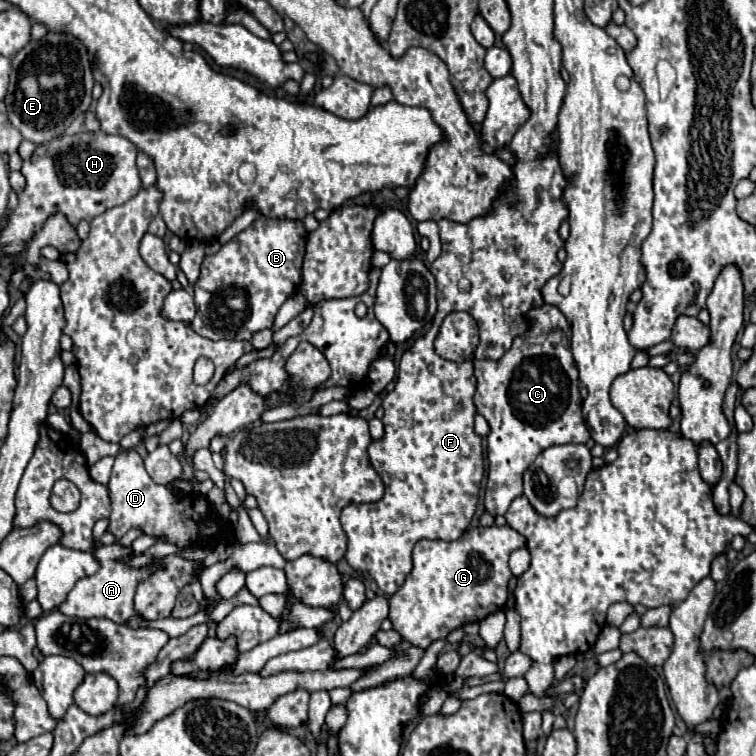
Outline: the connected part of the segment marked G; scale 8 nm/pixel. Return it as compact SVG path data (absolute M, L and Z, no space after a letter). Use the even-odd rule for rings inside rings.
M510 526L470 528L458 540L452 540L452 542L420 540L412 552L412 560L414 560L412 572L408 574L400 590L390 598L392 628L410 644L426 650L434 640L444 638L448 632L468 622L480 622L488 614L502 610L508 598L508 582L512 578L512 572L508 568L508 556L512 550L518 550L524 546L526 546L526 538L518 534L516 530L512 530Z

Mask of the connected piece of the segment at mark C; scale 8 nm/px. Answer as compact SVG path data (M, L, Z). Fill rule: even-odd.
M548 304L532 310L530 318L534 318L534 326L526 336L514 338L512 348L500 360L474 362L478 380L474 404L490 424L490 434L486 438L488 488L484 504L492 516L506 514L510 502L522 496L522 474L544 448L556 444L586 444L590 440L588 426L582 418L580 382L570 352L570 340L564 338L562 330L548 330L552 314L560 314L556 310L558 308ZM542 334L548 336L542 338Z

